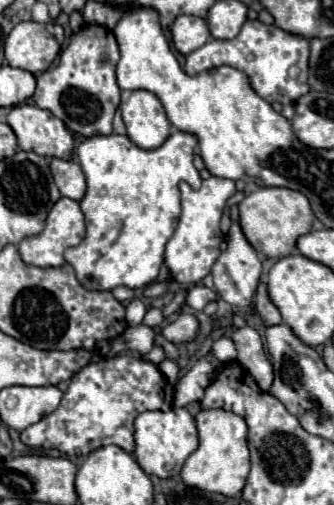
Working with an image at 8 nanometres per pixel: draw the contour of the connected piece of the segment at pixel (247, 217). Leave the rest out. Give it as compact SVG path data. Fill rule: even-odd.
M258 187L240 201L240 227L248 243L266 257L286 257L296 249L296 239L310 233L314 213L306 195L286 187Z

